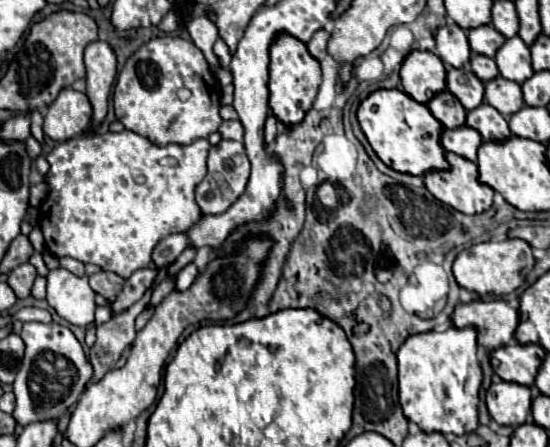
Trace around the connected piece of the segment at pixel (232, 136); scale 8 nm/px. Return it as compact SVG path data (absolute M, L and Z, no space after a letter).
M224 120L224 122L220 124L218 132L220 132L220 136L222 136L224 140L238 140L238 142L240 142L242 136L244 136L244 128L242 128L240 120Z

